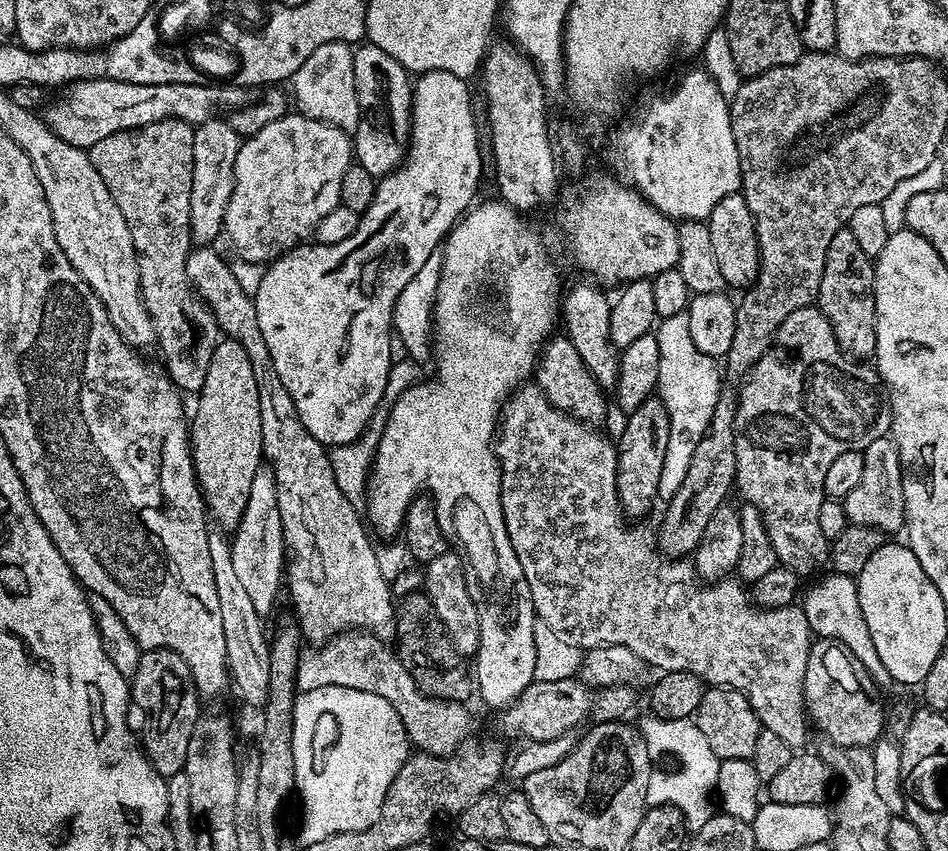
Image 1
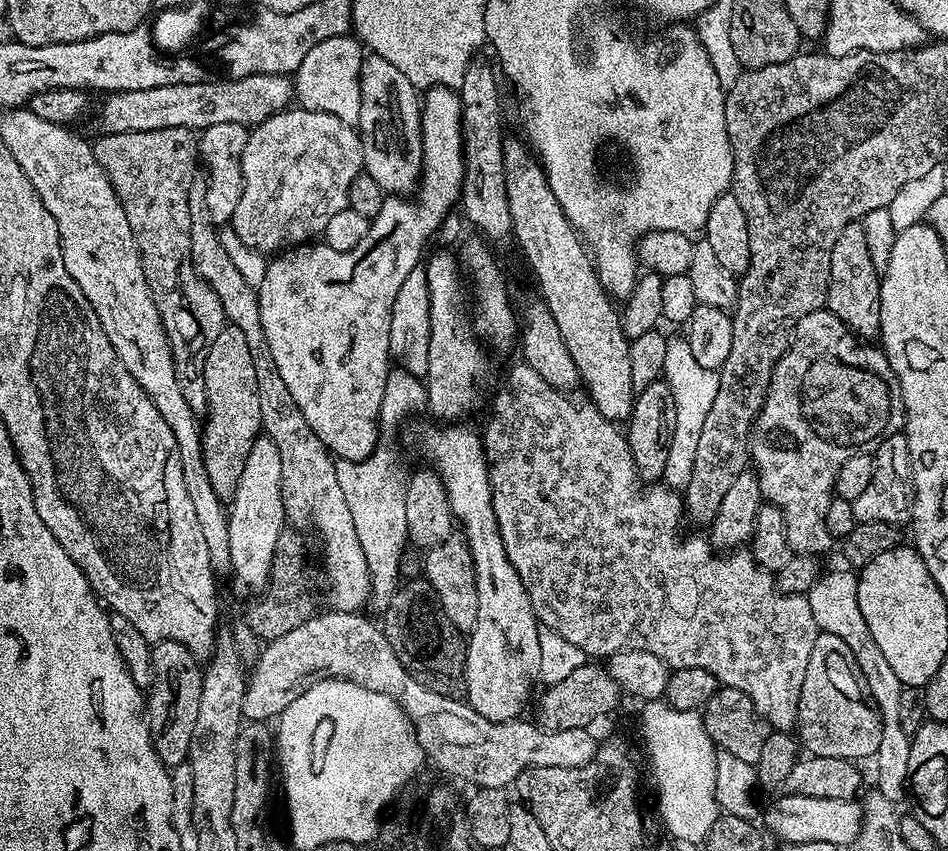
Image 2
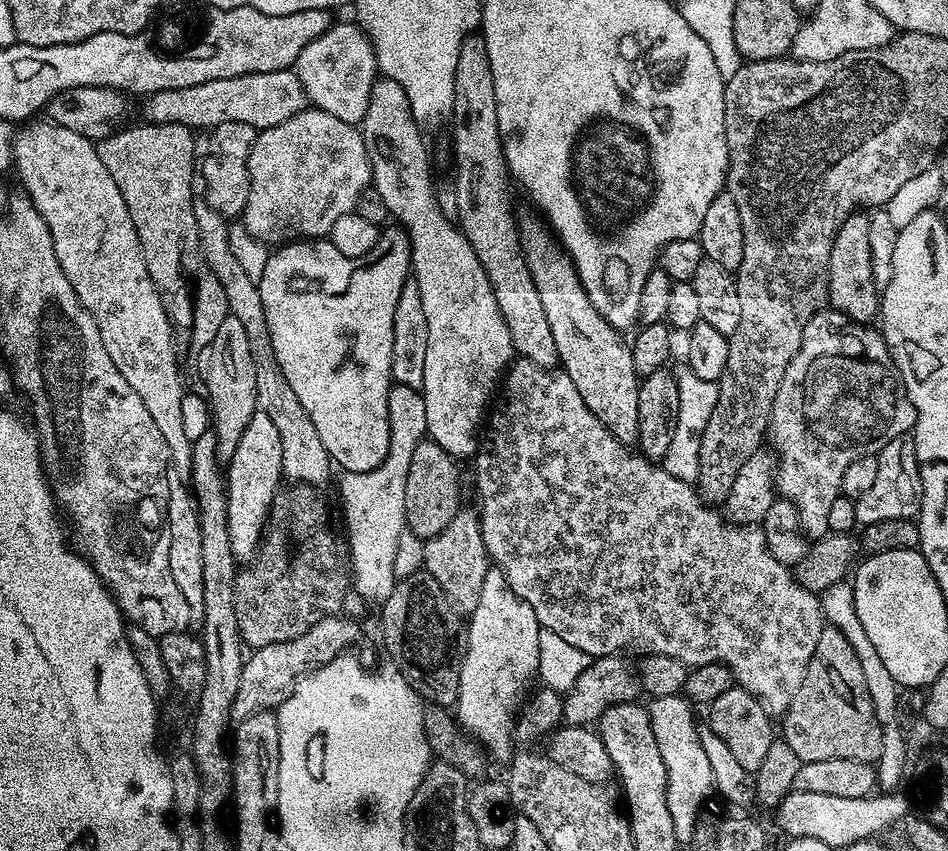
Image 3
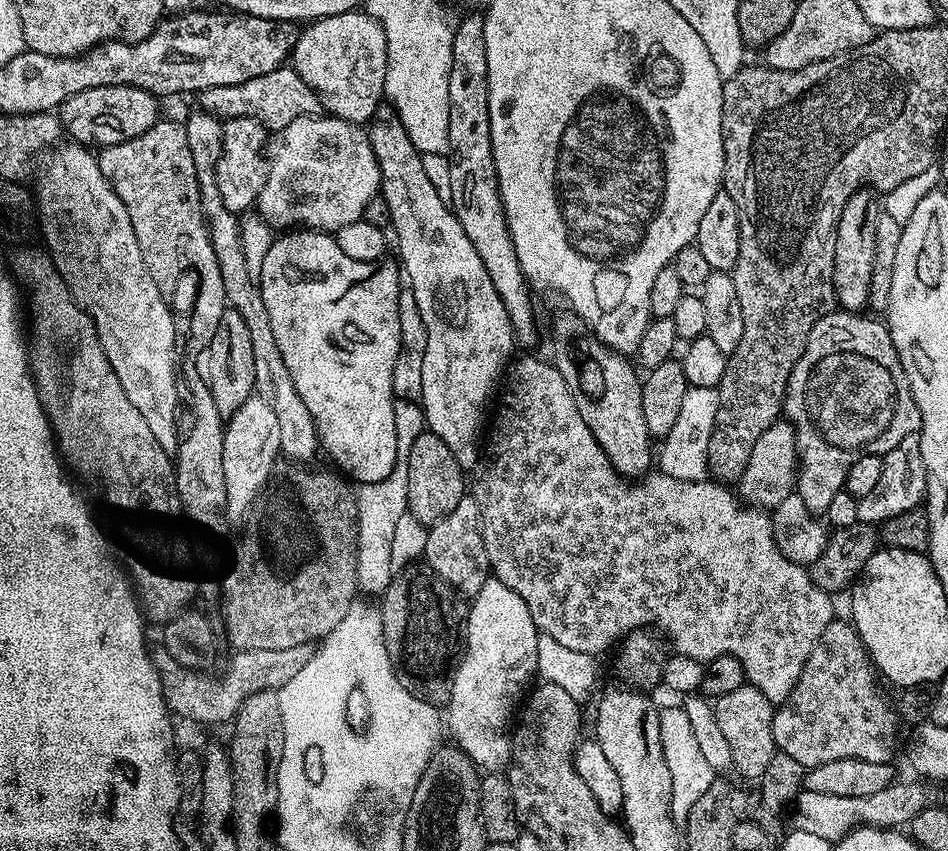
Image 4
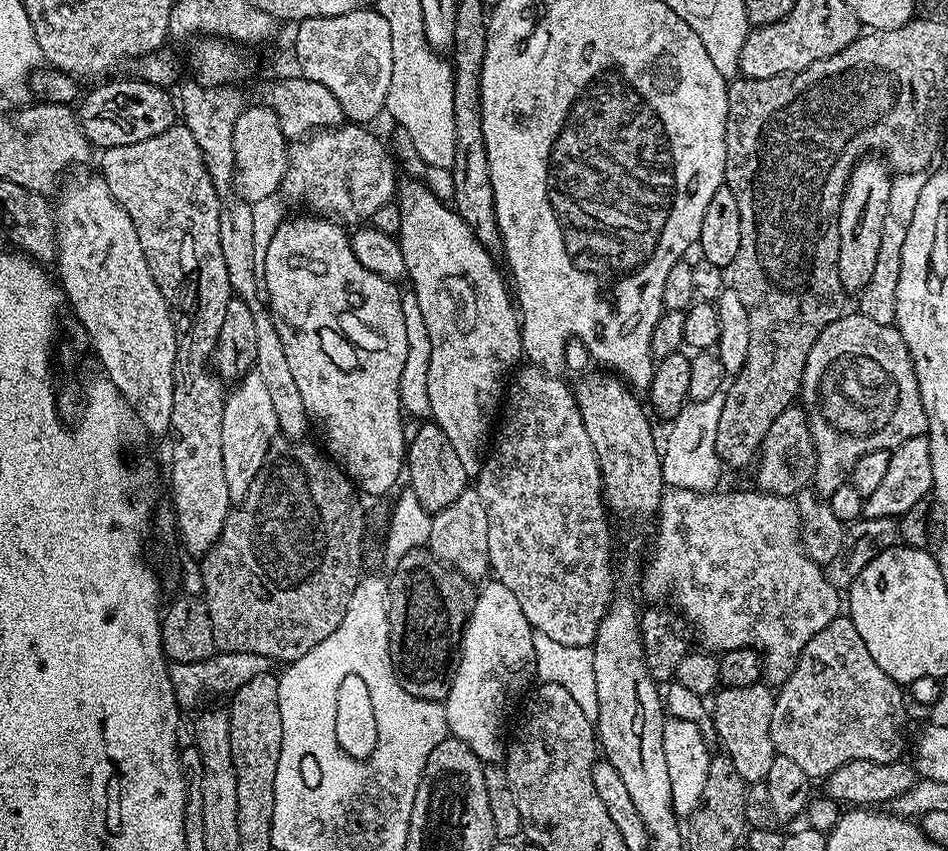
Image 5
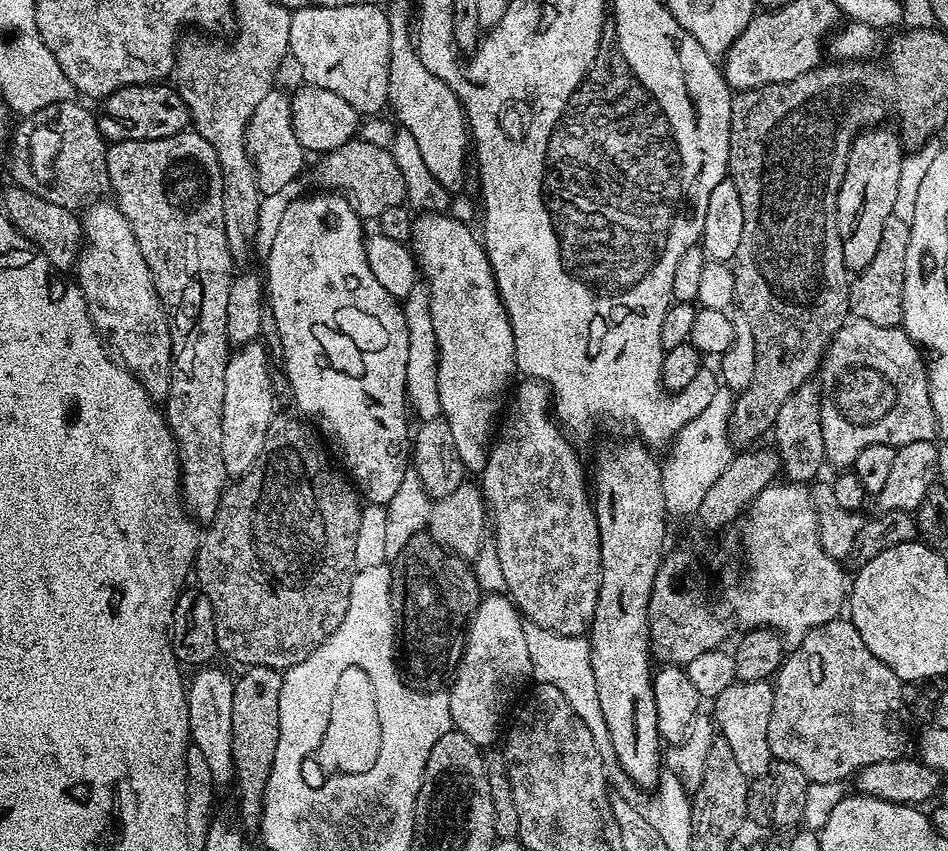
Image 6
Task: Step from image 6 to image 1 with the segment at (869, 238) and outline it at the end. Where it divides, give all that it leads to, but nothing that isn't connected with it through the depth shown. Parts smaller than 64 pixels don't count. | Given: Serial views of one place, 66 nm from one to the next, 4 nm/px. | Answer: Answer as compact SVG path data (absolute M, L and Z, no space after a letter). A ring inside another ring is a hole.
M846 226L842 230L838 230L838 234L834 234L834 239L830 242L830 250L826 250L826 266L822 270L822 286L818 286L818 294L816 295L816 304L820 313L826 318L826 322L830 322L830 326L834 330L834 336L838 338L838 346L847 356L857 362L864 362L876 355L876 266L873 257L866 255L858 242L854 239L854 234Z

